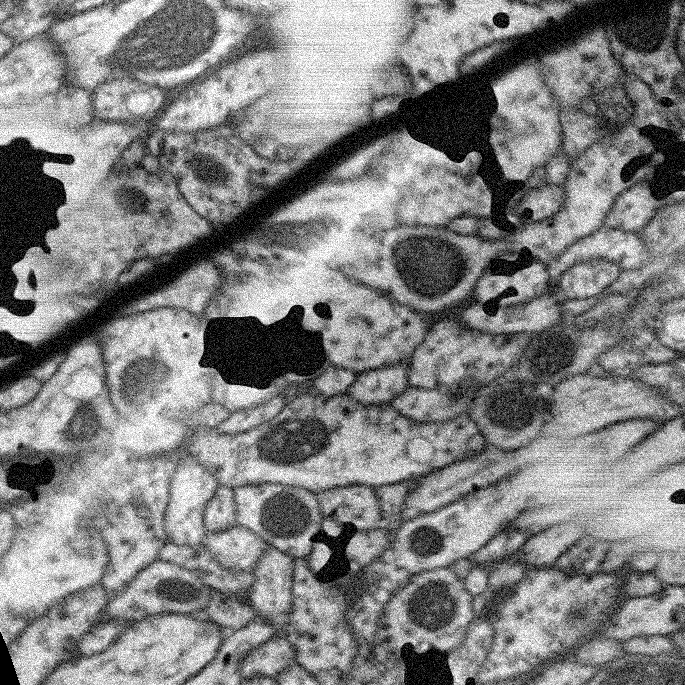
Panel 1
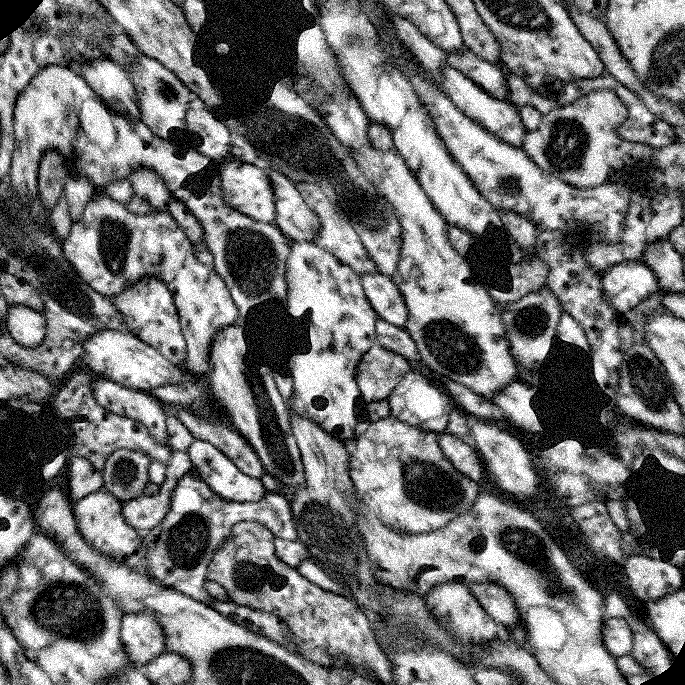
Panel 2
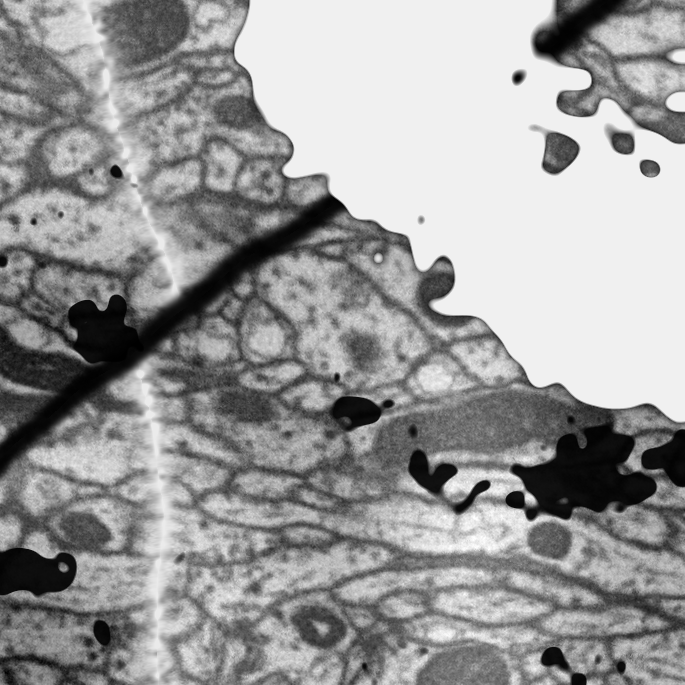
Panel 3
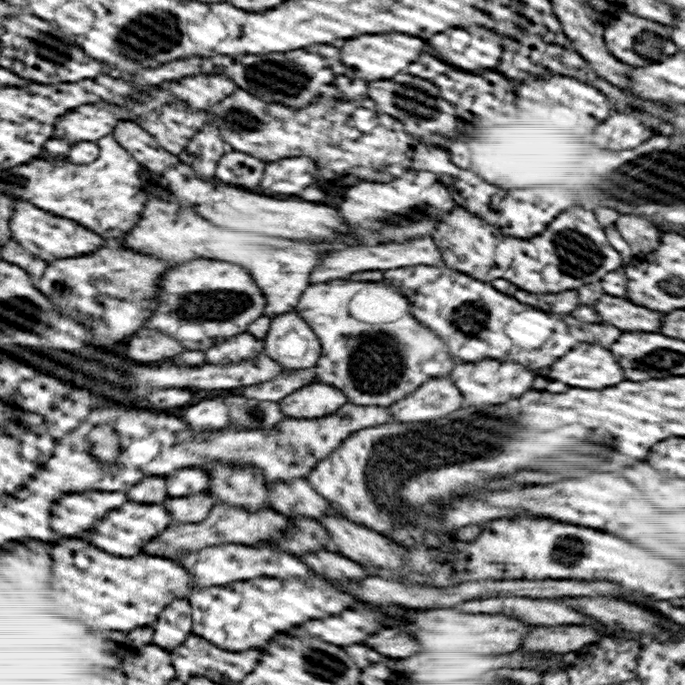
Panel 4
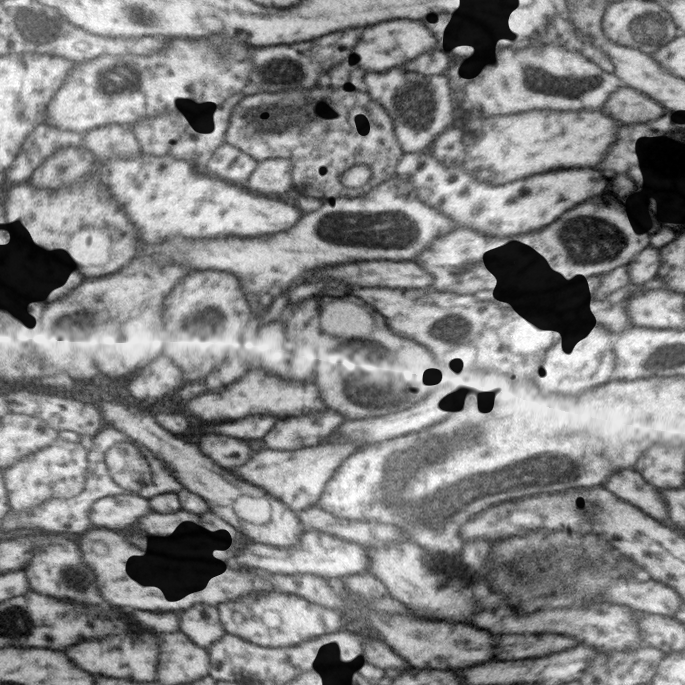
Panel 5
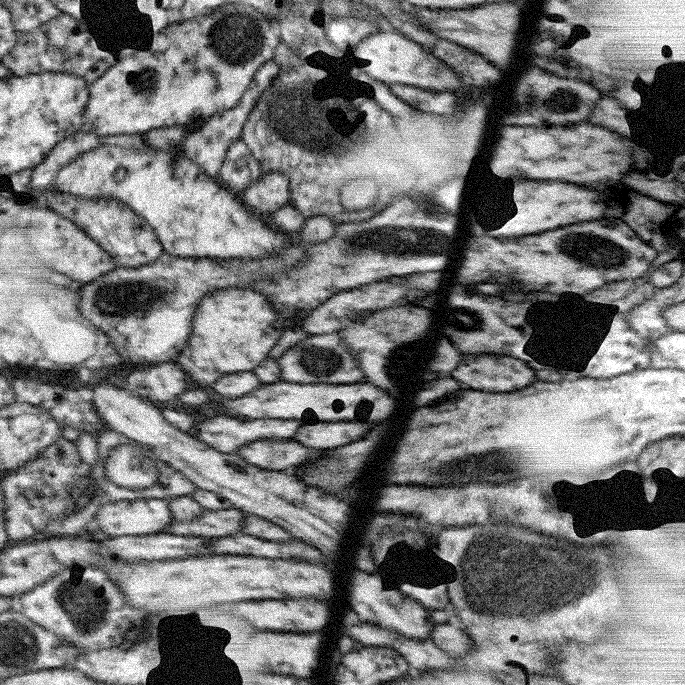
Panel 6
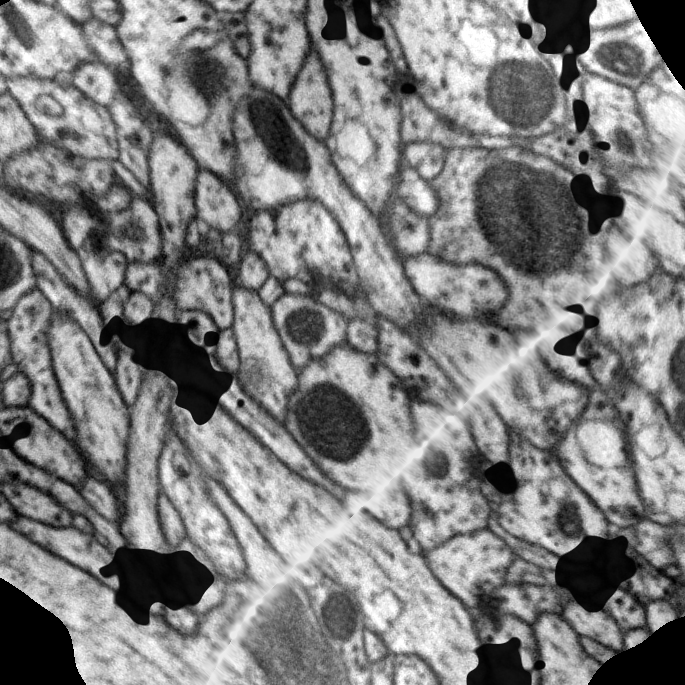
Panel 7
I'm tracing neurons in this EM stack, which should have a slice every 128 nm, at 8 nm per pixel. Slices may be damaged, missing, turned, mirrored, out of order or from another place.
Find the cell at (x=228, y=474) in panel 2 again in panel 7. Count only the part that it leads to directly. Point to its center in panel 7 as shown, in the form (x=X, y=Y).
(x=415, y=191)

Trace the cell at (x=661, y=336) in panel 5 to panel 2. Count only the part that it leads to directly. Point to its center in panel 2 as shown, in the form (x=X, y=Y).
(x=162, y=93)

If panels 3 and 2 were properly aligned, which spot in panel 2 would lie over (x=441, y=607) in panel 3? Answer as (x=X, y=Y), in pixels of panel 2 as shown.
(x=474, y=61)

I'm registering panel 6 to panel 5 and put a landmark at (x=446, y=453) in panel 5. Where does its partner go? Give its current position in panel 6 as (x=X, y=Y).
(x=446, y=430)

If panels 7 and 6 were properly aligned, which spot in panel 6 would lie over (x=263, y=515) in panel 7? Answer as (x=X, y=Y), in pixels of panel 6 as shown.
(x=425, y=464)

